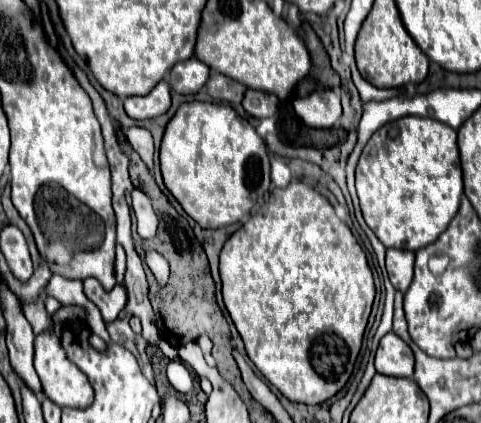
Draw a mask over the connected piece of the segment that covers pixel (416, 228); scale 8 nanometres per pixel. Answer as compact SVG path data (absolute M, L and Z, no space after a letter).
M404 116L384 124L360 156L356 190L366 224L386 248L416 252L432 244L456 216L464 192L456 130L420 116Z

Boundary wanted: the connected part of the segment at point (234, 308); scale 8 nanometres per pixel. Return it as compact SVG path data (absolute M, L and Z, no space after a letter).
M290 182L286 188L274 188L270 194L270 200L240 230L236 230L224 244L222 254L220 254L220 276L222 276L224 304L234 320L236 330L240 332L240 336L244 340L250 360L266 376L266 380L270 380L288 400L302 402L302 404L322 404L344 388L344 384L348 382L348 378L352 374L356 356L362 346L362 338L364 338L364 330L368 324L368 316L372 312L376 288L374 288L372 270L368 266L364 250L356 242L352 230L336 216L332 204L320 192L316 192L312 186L308 186L304 182Z

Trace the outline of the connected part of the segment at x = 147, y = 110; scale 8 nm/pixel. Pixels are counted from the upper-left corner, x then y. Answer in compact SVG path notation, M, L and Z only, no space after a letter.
M158 82L158 86L146 94L146 96L130 96L124 100L124 110L130 118L134 120L144 120L144 118L158 118L168 112L172 104L172 94L170 94L170 84L168 82Z

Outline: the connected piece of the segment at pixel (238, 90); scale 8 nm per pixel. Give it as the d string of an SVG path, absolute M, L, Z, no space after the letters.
M212 72L210 74L210 80L208 80L208 94L216 100L222 100L222 102L230 102L230 104L240 104L242 98L244 98L244 92L246 92L246 86L220 74L220 72Z

